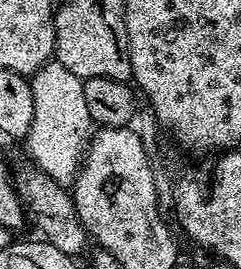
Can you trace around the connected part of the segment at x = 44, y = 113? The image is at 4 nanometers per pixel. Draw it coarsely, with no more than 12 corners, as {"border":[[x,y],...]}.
{"border":[[50,61],[29,84],[34,166],[72,184],[89,146],[85,80]]}

